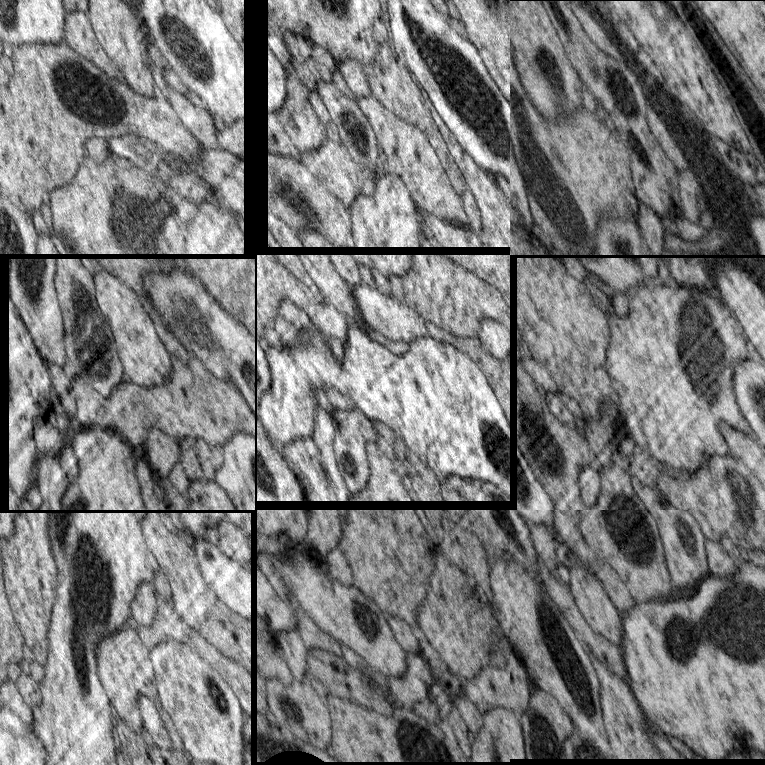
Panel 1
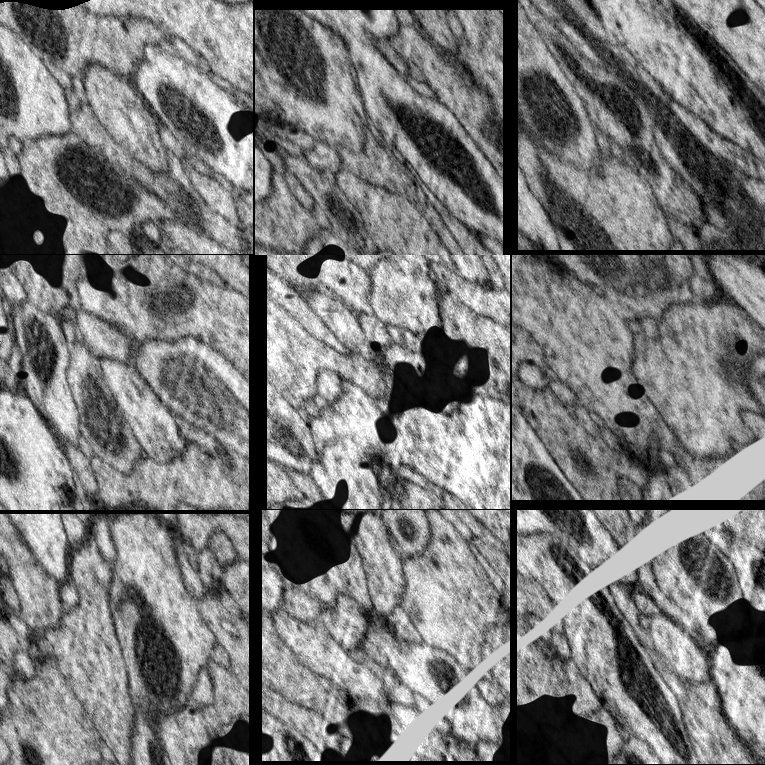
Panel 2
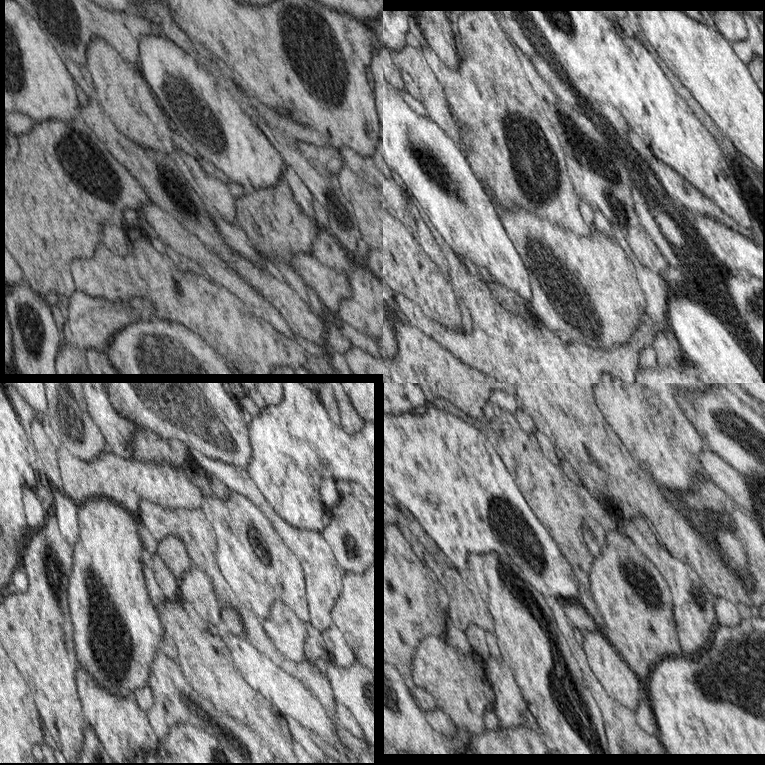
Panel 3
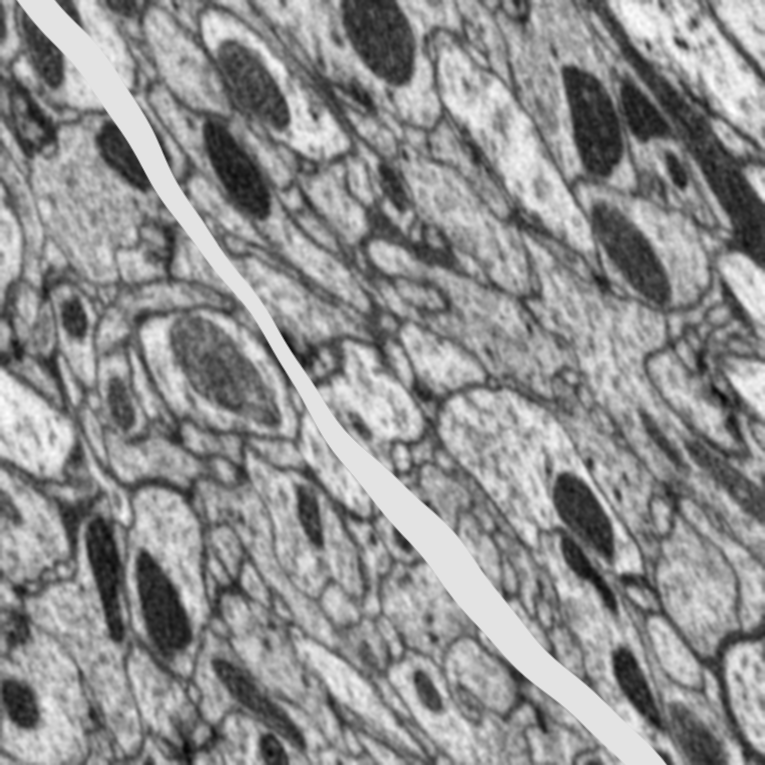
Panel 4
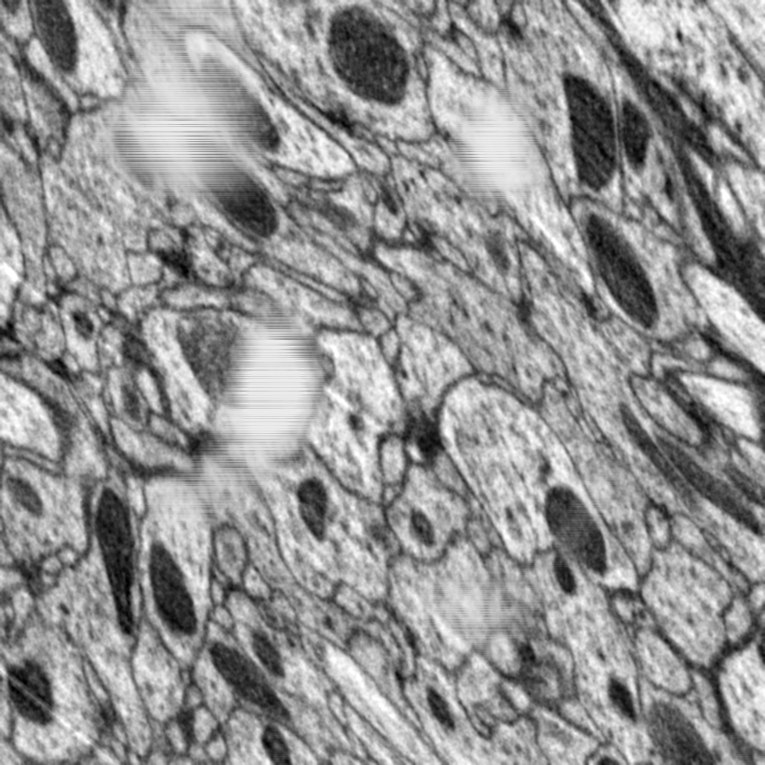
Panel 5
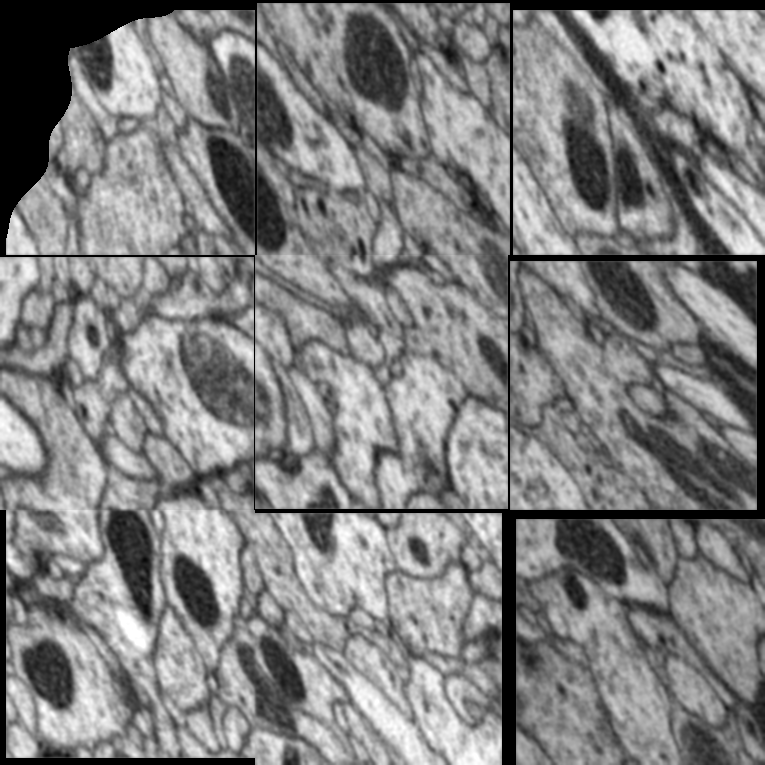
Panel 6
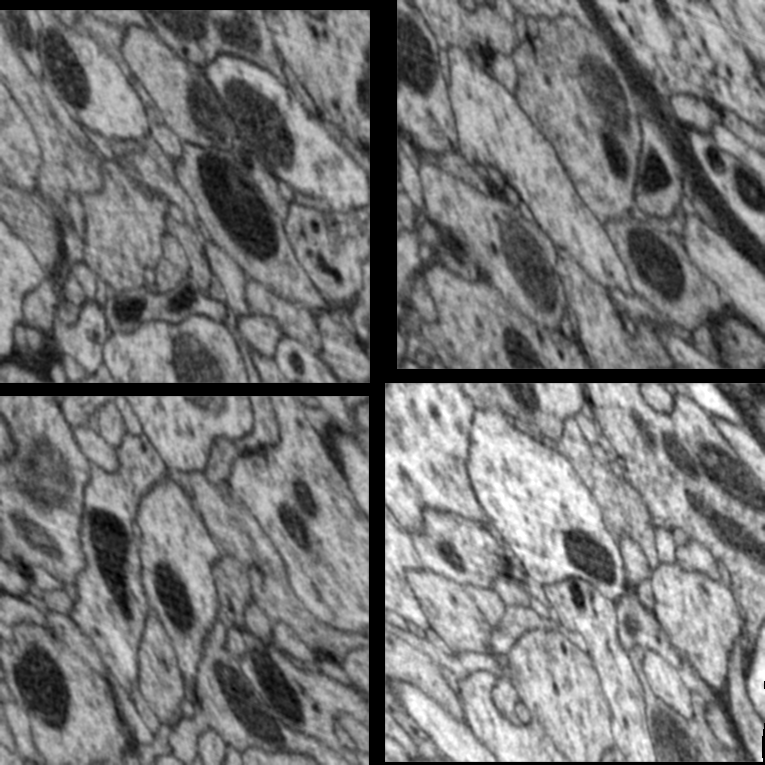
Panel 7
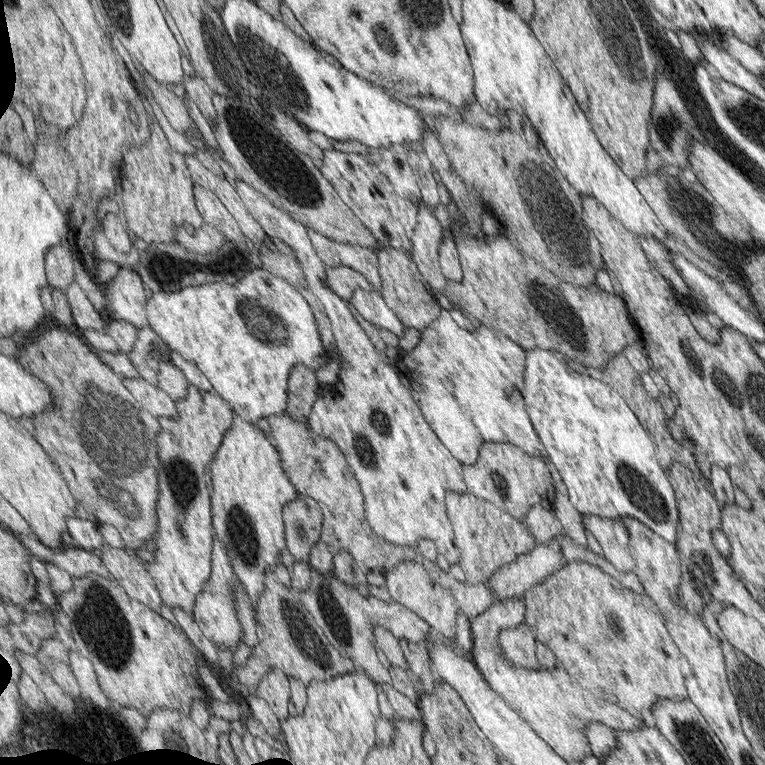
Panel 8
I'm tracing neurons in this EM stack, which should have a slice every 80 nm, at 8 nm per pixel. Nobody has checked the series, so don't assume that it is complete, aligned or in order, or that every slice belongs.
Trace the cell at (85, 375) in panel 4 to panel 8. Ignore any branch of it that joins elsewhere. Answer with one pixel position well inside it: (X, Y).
(125, 299)

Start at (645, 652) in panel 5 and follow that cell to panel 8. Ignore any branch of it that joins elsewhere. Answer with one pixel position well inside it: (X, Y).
(746, 635)

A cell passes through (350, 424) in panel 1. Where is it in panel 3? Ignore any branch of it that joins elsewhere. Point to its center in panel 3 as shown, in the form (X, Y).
(353, 530)

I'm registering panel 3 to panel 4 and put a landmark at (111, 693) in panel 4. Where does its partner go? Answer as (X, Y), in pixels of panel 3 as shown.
(65, 712)

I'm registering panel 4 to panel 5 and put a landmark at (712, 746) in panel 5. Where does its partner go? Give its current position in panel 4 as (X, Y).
(731, 749)

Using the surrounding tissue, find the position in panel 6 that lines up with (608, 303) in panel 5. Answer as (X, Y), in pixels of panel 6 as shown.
(602, 312)

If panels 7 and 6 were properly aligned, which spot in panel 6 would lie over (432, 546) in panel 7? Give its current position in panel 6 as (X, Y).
(411, 549)

